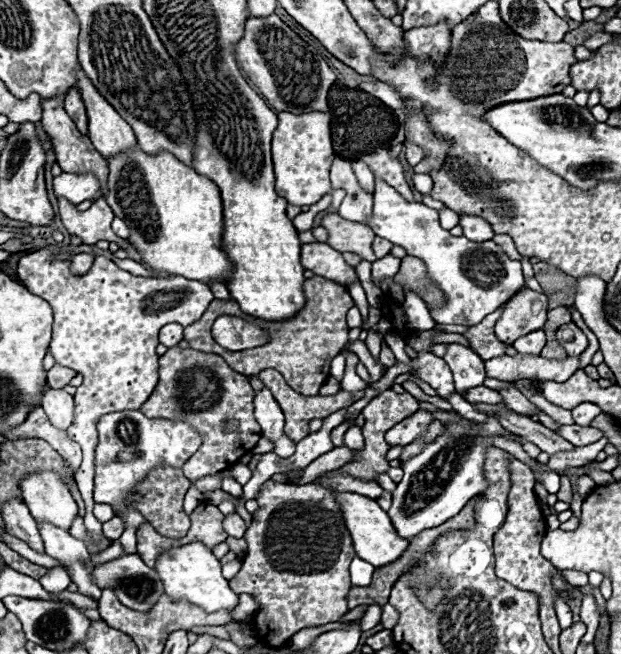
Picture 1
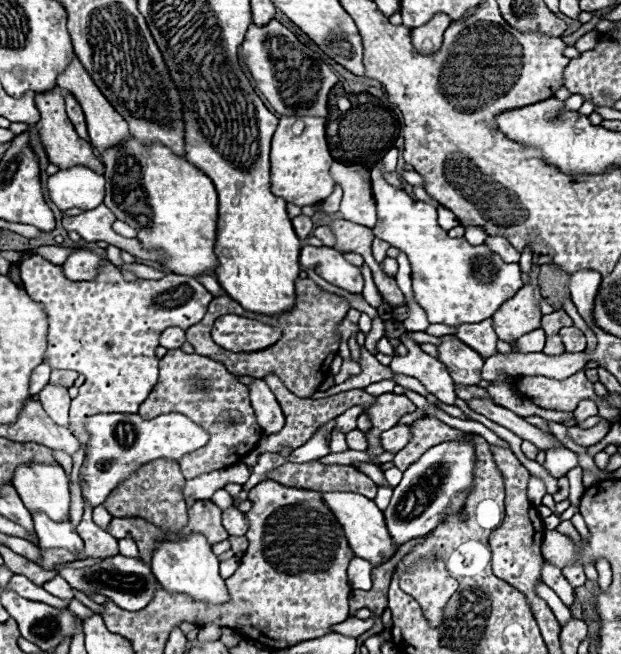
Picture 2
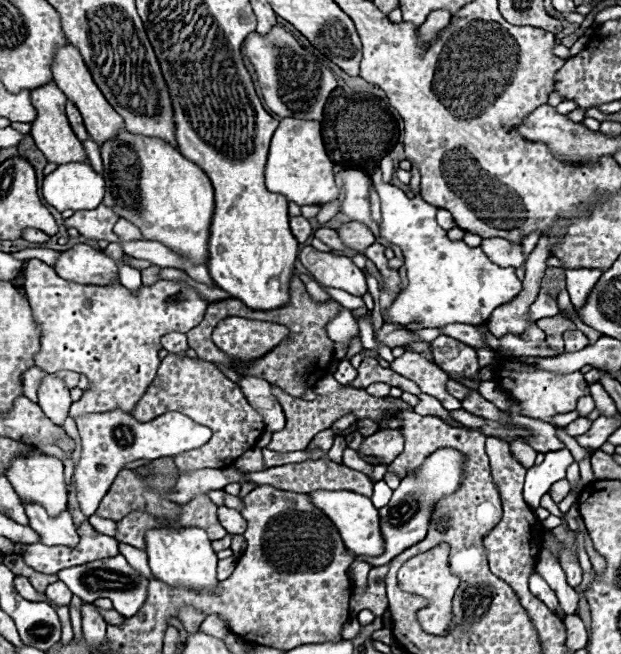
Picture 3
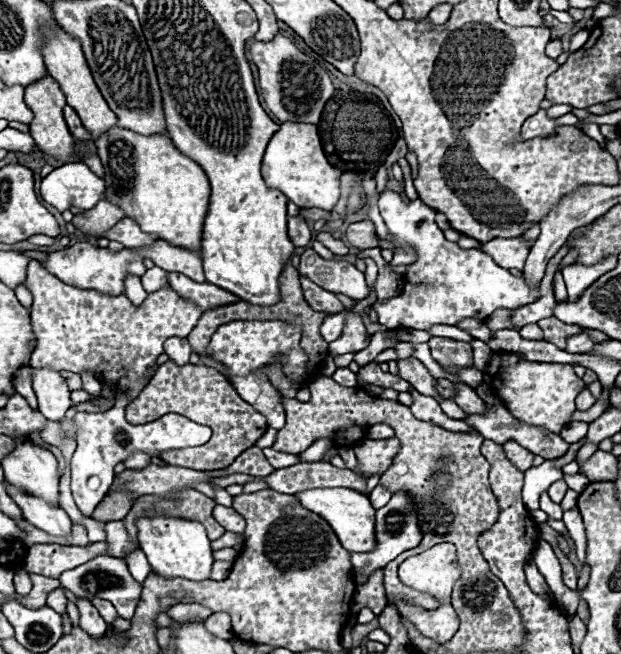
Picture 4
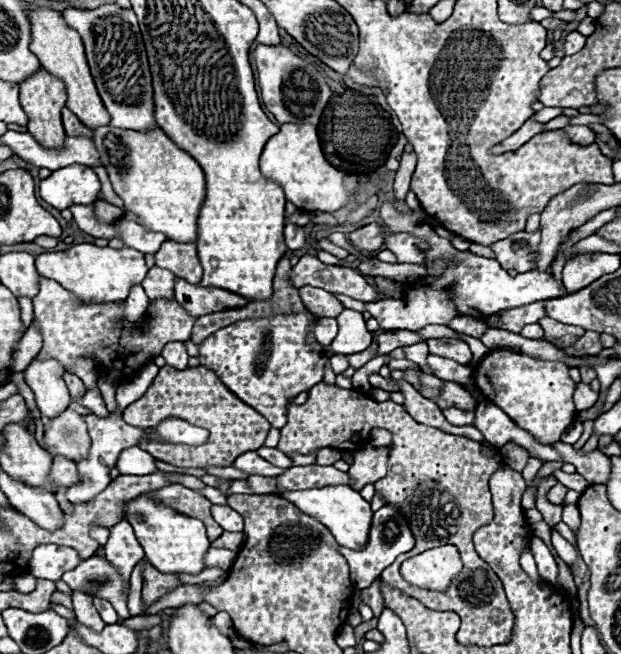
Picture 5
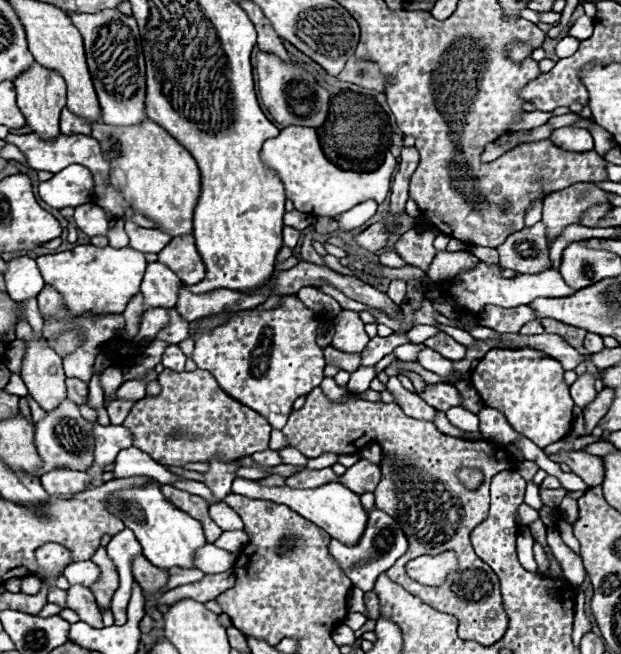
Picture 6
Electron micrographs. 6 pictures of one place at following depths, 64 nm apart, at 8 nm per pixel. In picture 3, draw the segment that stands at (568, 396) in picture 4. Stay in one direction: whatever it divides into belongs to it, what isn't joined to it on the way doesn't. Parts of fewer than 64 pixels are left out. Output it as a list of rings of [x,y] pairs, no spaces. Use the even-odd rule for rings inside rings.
[[[498,362],[496,368],[494,368],[494,380],[498,382],[498,386],[504,392],[510,394],[510,398],[520,408],[522,416],[544,420],[544,422],[550,422],[550,424],[554,424],[552,418],[556,414],[572,412],[576,408],[576,400],[580,396],[590,394],[590,386],[580,372],[554,374],[554,372],[546,372],[546,370],[530,370],[530,372],[528,370],[506,370],[502,366],[502,362]]]

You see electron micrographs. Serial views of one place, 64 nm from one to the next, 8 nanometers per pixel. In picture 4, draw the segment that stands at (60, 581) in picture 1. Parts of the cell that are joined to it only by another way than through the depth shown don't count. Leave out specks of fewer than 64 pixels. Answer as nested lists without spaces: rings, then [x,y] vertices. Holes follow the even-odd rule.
[[[56,588],[54,592],[48,594],[48,606],[52,610],[56,610],[58,614],[64,614],[66,612],[66,596],[64,596],[62,588]]]

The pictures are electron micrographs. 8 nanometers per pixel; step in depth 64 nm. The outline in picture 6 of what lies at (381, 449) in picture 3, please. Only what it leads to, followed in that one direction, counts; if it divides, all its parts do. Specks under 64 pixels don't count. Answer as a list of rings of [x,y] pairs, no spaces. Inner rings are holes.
[[[358,460],[350,466],[338,480],[348,490],[356,492],[358,496],[366,492],[374,492],[376,484],[380,482],[380,464],[368,464],[368,460]]]

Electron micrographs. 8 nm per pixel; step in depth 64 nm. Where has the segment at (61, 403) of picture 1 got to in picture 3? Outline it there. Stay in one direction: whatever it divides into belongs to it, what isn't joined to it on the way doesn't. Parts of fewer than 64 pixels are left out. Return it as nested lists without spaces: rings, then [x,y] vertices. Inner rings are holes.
[[[46,374],[38,386],[38,404],[44,414],[60,426],[68,418],[68,408],[72,404],[70,388],[54,374]]]

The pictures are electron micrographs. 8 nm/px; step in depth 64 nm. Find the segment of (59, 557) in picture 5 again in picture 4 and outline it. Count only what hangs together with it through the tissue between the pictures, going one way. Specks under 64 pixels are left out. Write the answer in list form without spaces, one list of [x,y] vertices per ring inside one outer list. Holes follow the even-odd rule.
[[[94,542],[86,548],[59,544],[34,544],[24,560],[24,570],[30,574],[42,574],[60,578],[62,572],[72,570],[96,556],[106,554],[106,542]]]

